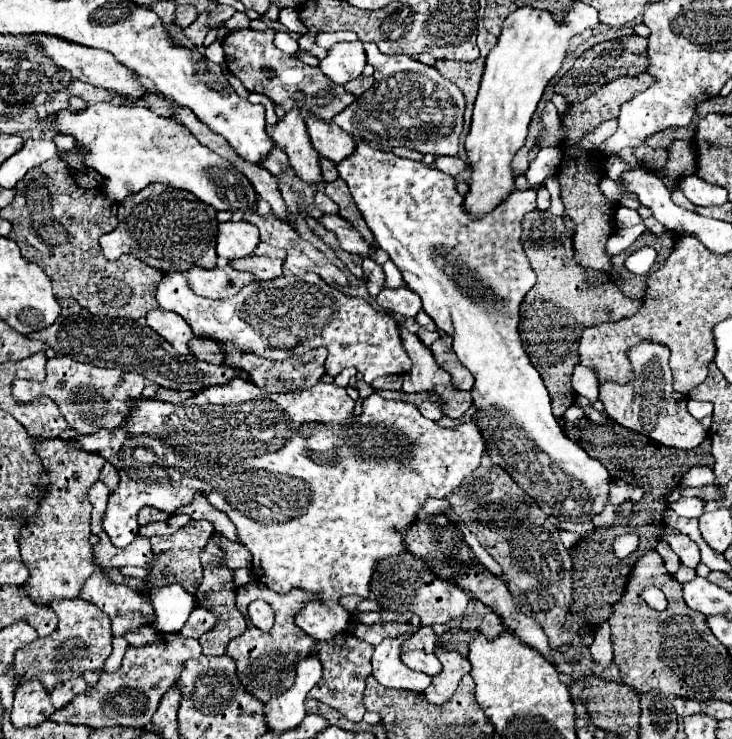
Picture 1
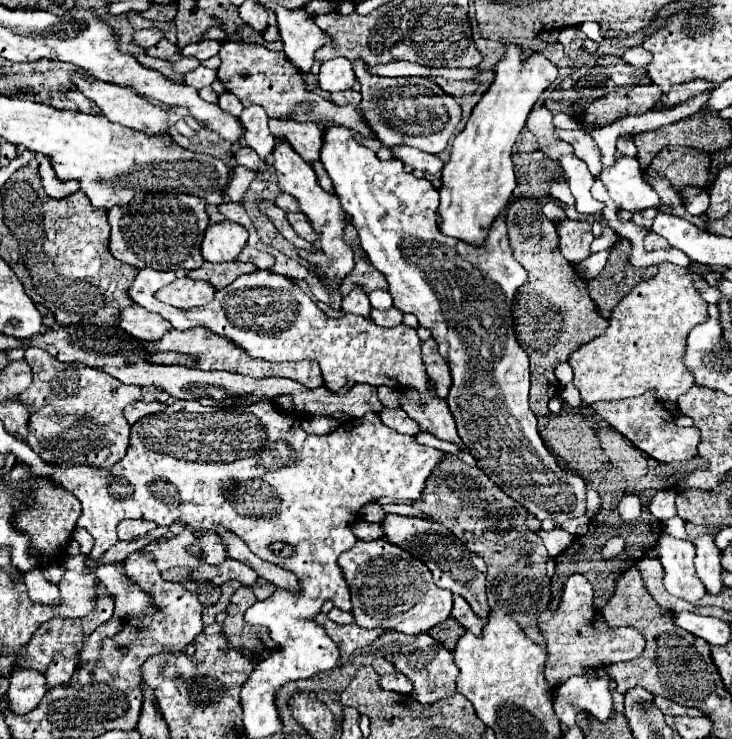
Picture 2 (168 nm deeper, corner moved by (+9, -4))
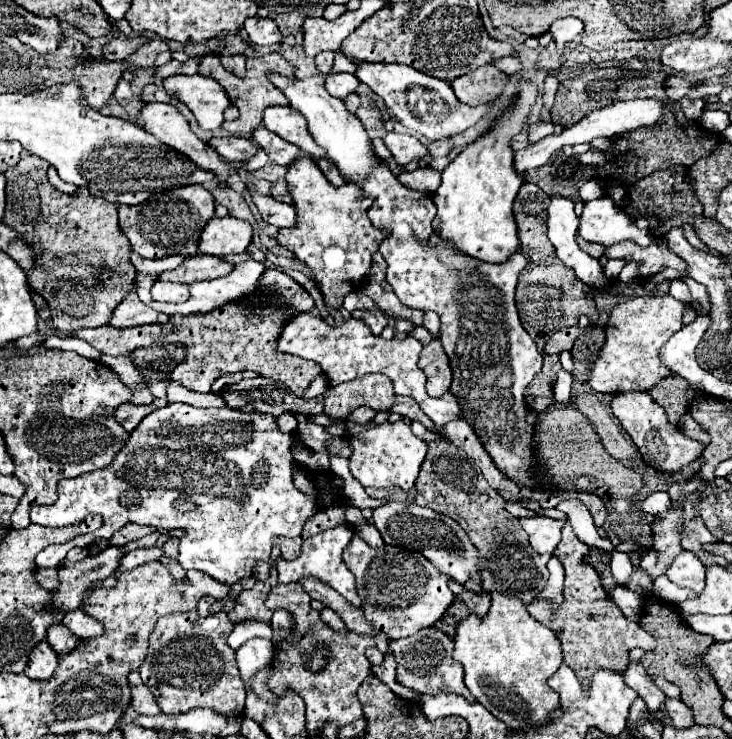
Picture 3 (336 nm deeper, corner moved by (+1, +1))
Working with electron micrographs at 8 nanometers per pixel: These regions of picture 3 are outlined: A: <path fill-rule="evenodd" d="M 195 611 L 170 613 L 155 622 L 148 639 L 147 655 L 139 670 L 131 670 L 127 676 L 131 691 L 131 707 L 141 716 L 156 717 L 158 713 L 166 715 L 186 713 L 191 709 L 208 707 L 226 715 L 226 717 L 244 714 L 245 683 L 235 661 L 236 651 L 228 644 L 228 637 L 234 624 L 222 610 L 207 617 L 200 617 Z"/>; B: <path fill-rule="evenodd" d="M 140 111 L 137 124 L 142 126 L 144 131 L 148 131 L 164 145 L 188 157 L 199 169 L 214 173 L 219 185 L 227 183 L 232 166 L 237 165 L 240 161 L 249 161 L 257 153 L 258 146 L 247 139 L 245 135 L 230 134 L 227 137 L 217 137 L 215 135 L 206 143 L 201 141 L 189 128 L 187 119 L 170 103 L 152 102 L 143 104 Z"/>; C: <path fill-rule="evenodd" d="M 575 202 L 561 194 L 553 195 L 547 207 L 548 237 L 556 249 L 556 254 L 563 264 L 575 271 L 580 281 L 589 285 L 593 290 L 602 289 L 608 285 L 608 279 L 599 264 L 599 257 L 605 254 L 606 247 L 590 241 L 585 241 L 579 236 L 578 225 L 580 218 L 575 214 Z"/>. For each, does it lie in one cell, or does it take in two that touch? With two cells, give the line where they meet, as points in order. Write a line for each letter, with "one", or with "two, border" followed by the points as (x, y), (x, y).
A: two, border (138, 670), (137, 672), (141, 680), (151, 689), (155, 703), (162, 711)
B: two, border (206, 143), (219, 155), (231, 166)
C: two, border (577, 233), (575, 235), (577, 244), (597, 260)

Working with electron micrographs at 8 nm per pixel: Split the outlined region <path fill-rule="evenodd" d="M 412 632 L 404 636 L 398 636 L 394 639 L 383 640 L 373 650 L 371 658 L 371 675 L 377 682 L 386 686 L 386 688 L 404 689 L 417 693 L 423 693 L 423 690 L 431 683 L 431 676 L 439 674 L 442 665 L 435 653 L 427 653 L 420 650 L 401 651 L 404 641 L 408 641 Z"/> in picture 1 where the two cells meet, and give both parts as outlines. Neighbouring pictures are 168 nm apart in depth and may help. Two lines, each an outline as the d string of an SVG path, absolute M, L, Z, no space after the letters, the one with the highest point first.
M412 632L398 638L383 640L378 644L371 658L371 675L386 688L423 693L431 683L431 677L411 670L400 659L401 647L411 635Z
M420 650L401 651L400 659L404 665L416 672L421 672L431 677L439 674L442 665L435 653L427 653Z

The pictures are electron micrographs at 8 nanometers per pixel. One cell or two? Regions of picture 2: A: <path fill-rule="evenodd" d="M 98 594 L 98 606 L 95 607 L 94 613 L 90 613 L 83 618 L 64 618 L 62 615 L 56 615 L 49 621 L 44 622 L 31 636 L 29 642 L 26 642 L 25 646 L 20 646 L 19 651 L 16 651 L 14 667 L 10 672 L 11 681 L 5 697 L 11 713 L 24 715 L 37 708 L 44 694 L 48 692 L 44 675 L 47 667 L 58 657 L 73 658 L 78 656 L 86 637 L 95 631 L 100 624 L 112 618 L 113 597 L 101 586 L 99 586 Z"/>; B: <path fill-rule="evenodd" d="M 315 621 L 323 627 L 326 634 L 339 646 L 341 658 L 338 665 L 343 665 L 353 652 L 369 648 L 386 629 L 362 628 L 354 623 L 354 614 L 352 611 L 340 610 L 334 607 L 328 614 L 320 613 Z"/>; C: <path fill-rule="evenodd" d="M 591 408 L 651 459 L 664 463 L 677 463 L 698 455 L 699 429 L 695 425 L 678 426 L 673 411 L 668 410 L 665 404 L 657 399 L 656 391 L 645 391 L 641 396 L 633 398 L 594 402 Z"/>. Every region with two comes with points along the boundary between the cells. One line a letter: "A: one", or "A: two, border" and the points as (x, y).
A: two, border (13, 668), (27, 668), (43, 674)
B: two, border (326, 615), (339, 623), (353, 623)
C: one

